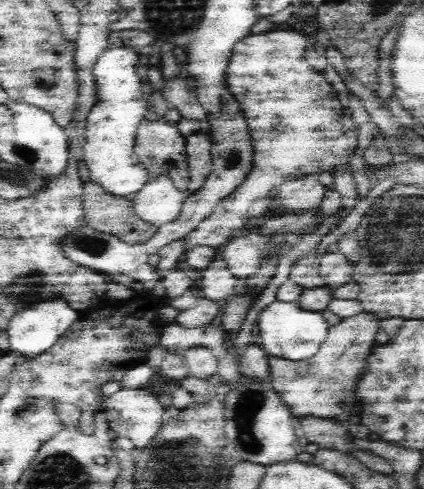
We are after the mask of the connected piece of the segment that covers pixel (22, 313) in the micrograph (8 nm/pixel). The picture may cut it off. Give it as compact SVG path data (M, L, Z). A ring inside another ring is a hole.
M56 296L52 300L48 298L36 298L36 300L28 300L28 304L24 304L22 308L16 308L16 314L12 314L10 324L8 324L8 338L10 338L10 350L28 358L38 356L40 352L46 352L48 348L52 348L58 338L74 324L76 318L80 318L82 314L78 314L74 308L70 308L70 304Z

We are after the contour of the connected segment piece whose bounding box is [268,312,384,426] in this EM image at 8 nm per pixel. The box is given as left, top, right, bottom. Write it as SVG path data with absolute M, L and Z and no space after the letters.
M360 312L332 326L326 342L320 352L306 360L284 360L270 358L270 374L272 388L278 392L280 400L286 408L290 408L292 416L298 420L318 418L318 420L334 420L336 424L352 422L356 418L356 384L362 372L370 366L368 356L378 346L376 334L380 332L380 322L384 318L376 312Z

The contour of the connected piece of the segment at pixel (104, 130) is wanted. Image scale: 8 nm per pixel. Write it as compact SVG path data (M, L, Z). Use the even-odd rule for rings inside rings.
M130 44L108 46L94 66L94 78L98 84L98 102L88 114L86 144L84 144L84 164L90 172L94 184L118 198L132 198L148 182L148 168L136 158L136 132L146 116L148 102L144 100L144 90L140 74L136 72L140 52Z

